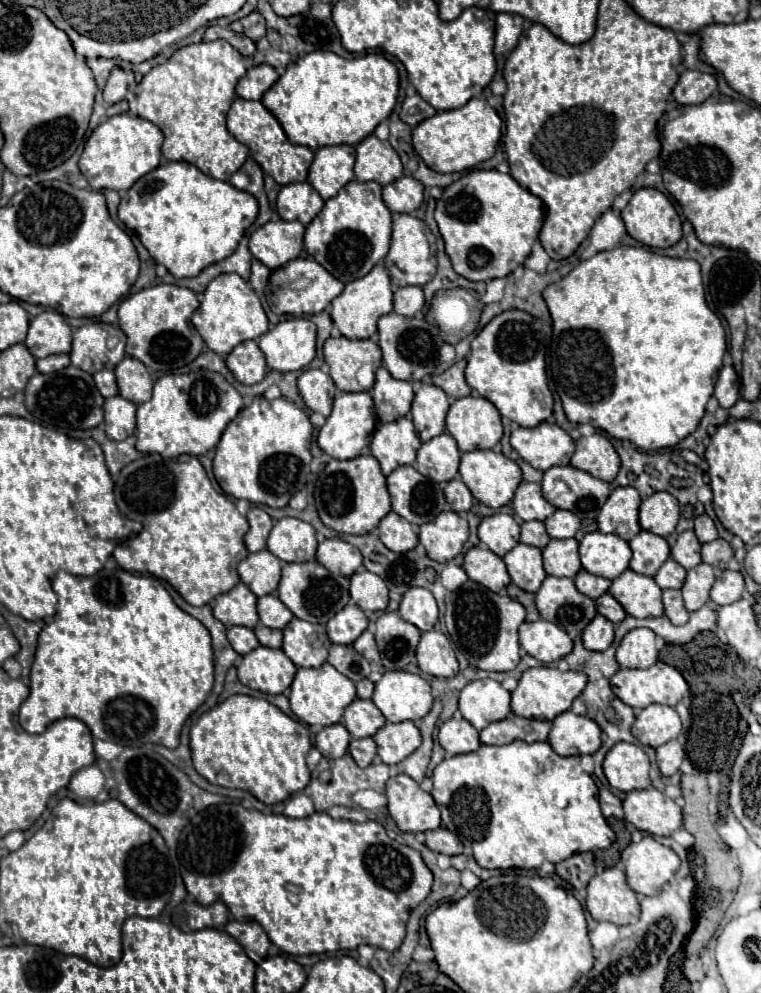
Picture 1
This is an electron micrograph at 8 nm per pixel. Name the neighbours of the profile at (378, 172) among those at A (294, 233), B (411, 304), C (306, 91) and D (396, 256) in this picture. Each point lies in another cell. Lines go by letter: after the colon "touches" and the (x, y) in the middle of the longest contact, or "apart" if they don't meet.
A: apart
B: apart
C: touches (363, 139)
D: apart

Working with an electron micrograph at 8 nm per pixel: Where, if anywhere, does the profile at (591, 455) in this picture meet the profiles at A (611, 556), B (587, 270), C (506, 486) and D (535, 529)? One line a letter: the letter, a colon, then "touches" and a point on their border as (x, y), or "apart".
A: apart
B: touches (604, 432)
C: apart
D: apart

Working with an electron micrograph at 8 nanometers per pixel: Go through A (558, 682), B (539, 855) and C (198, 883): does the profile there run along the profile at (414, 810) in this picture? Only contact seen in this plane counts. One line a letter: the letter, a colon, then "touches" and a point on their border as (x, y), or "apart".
A: apart
B: touches (437, 806)
C: touches (388, 810)

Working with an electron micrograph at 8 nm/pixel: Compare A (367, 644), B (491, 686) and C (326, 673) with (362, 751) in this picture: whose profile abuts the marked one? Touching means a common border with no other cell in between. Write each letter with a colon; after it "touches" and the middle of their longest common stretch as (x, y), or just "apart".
A: apart
B: apart
C: apart

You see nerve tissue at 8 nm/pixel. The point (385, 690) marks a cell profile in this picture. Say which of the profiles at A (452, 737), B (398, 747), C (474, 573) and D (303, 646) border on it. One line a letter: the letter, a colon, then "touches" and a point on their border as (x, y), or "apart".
A: apart
B: touches (401, 721)
C: apart
D: apart

